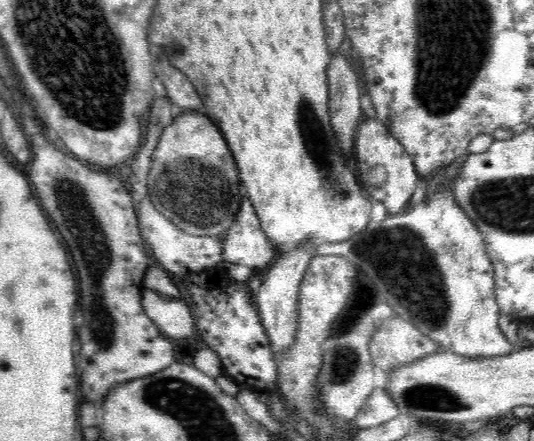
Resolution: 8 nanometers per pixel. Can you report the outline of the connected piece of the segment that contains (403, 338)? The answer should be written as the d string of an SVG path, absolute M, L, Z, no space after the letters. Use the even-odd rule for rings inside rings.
M394 315L384 319L373 333L369 351L374 366L389 374L442 349L410 321Z

